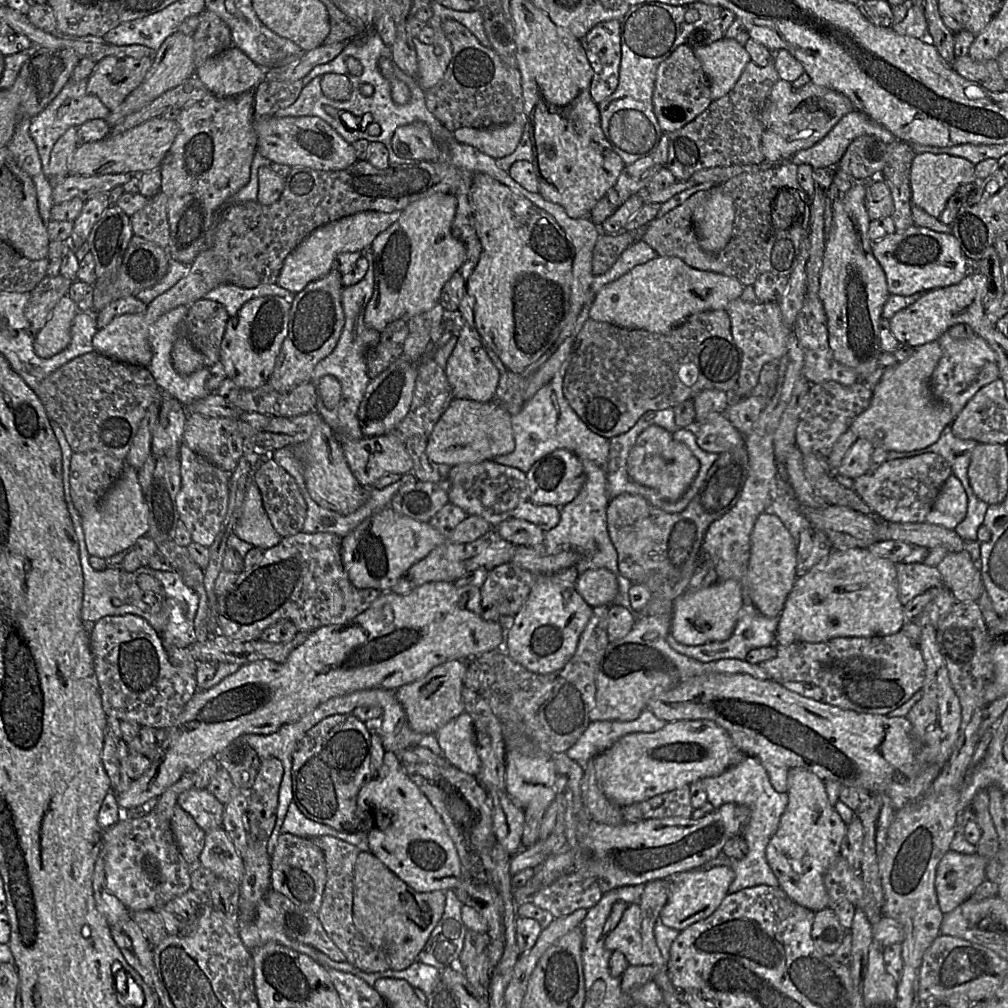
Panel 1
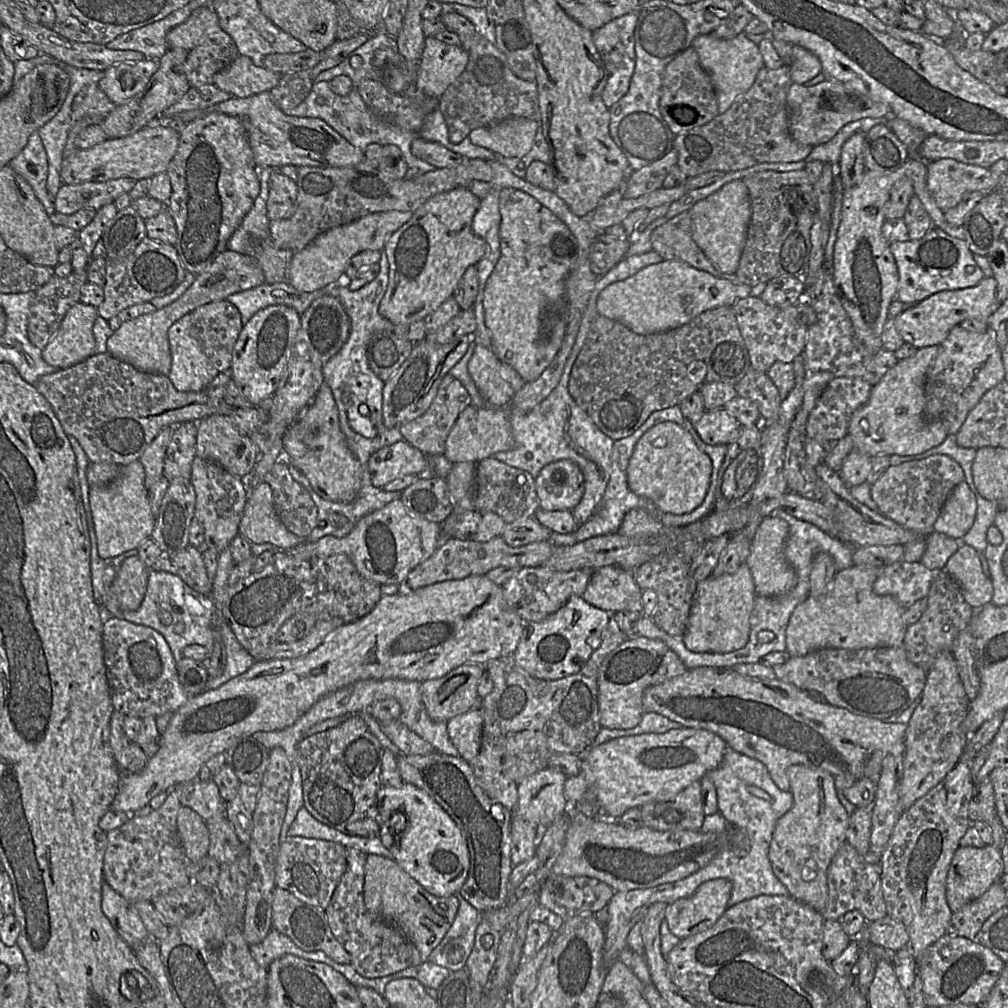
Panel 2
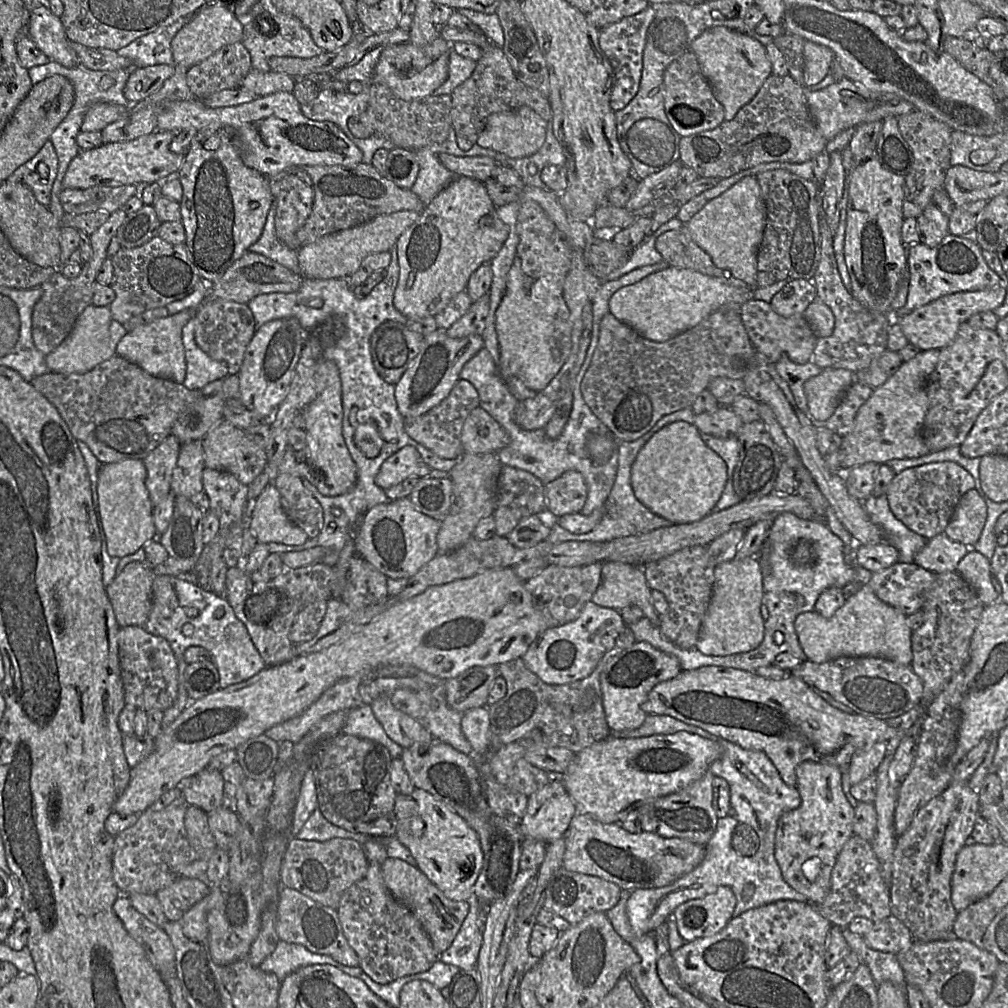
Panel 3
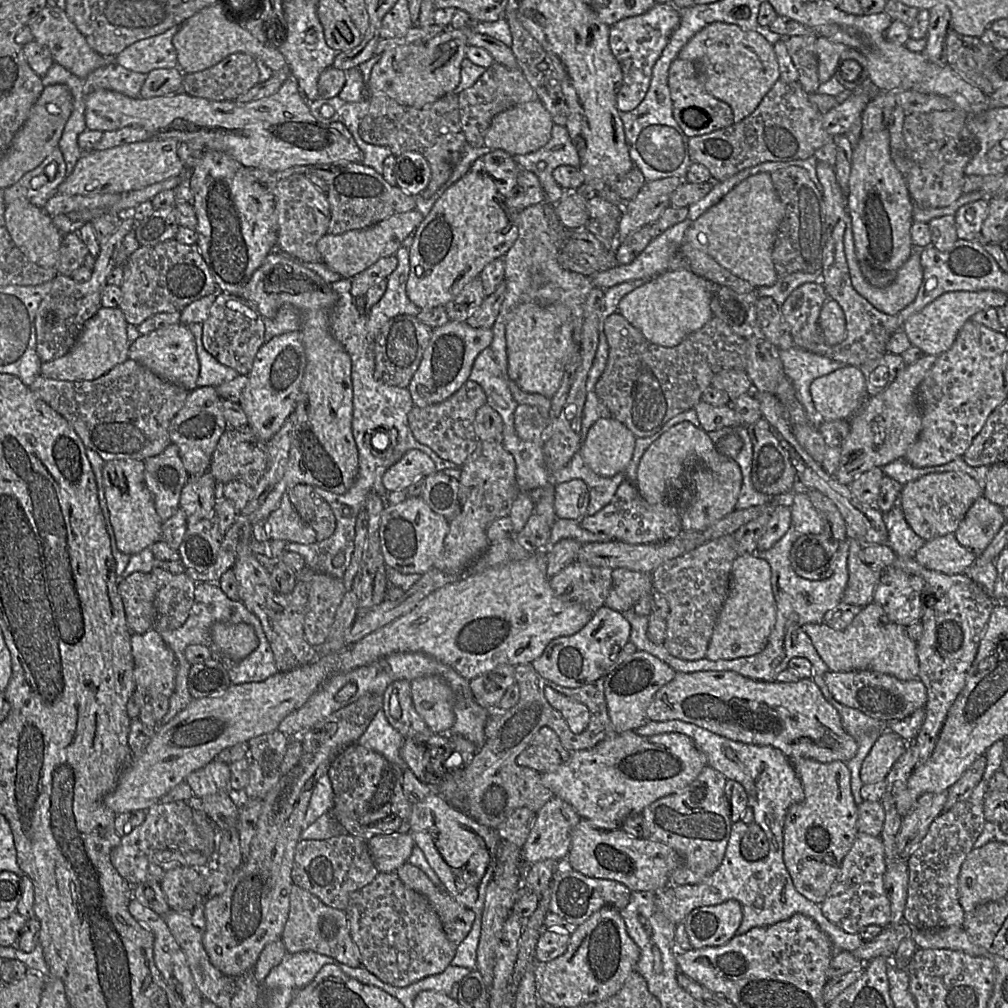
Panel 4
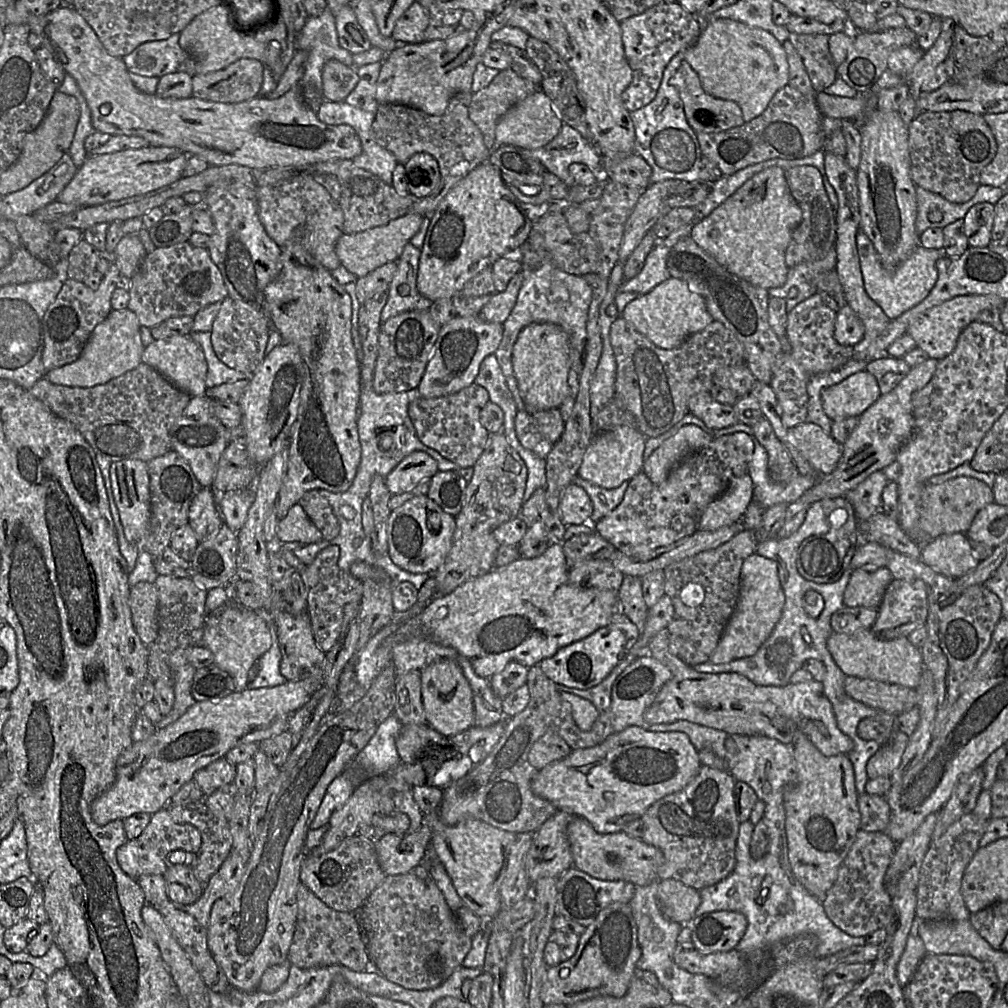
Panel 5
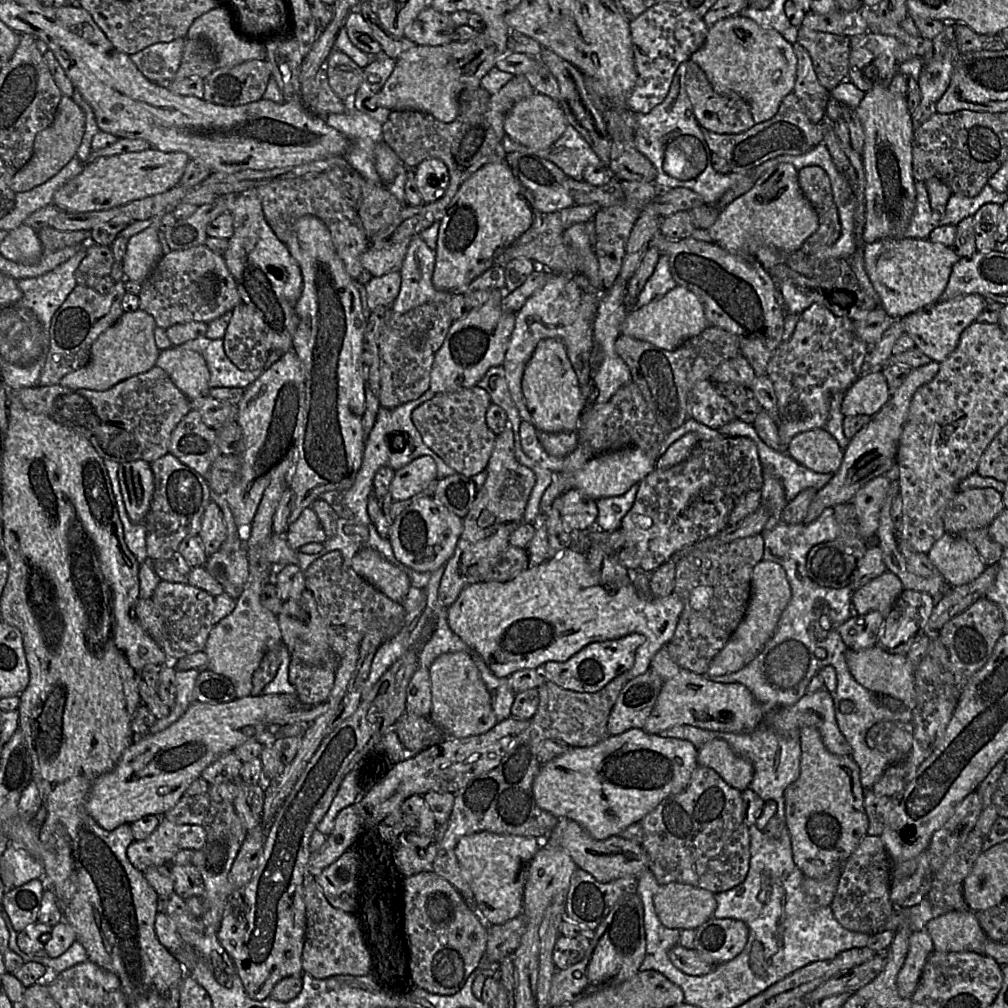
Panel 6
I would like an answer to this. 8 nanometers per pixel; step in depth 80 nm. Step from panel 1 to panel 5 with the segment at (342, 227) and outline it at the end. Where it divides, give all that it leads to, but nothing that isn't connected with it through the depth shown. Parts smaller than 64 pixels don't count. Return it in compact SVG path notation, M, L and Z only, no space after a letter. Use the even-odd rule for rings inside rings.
M410 212L383 226L374 227L357 233L345 233L337 240L335 252L341 265L343 265L349 272L358 278L366 276L373 270L388 262L397 262L404 247L419 231L423 222L424 217Z

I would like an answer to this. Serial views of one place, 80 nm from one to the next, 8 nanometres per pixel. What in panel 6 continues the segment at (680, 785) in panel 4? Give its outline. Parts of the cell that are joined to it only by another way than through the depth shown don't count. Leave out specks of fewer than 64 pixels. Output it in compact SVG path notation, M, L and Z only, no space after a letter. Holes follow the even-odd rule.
M632 728L589 747L570 747L543 765L532 784L537 805L556 816L579 823L591 837L604 840L619 835L654 810L667 797L681 792L698 766L698 749L688 740L649 734L644 728Z

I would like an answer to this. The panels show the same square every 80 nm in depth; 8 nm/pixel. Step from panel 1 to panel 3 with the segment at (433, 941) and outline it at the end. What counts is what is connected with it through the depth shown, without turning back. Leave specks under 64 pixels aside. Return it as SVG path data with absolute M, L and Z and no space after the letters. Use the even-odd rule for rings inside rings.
M470 900L469 912L450 947L440 953L439 961L459 967L461 970L474 970L482 944L483 922L481 904Z

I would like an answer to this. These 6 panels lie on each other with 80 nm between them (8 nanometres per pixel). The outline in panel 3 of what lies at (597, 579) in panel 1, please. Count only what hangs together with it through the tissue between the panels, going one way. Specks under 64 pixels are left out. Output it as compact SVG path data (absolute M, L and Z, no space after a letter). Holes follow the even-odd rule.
M621 562L602 563L601 582L591 602L616 611L637 606L644 617L659 627L659 615L651 604L651 590L642 567Z

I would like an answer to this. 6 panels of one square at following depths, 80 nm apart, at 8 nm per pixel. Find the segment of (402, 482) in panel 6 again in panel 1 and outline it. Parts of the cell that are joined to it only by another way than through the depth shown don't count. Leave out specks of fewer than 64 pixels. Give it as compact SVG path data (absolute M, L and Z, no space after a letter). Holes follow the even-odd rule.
M335 431L334 433L341 443L345 458L352 473L362 486L374 487L376 482L388 474L404 475L413 473L413 460L403 441L397 437L393 435L383 435L354 440L344 438L344 436L340 437Z

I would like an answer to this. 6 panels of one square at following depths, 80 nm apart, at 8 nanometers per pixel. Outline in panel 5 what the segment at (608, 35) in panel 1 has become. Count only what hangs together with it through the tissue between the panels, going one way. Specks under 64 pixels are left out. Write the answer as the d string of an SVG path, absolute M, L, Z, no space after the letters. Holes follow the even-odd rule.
M677 2L659 4L640 15L620 22L625 57L632 70L632 82L622 94L629 112L648 105L657 94L663 72L670 60L680 51L692 46L703 30L703 20L686 11Z

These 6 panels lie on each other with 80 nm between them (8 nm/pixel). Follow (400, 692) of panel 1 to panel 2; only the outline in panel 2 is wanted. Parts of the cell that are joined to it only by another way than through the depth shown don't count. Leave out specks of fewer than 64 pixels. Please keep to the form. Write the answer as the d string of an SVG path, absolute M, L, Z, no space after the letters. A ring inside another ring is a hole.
M463 664L441 678L422 681L422 703L428 716L448 722L476 709L482 704L477 687L484 671L483 664Z

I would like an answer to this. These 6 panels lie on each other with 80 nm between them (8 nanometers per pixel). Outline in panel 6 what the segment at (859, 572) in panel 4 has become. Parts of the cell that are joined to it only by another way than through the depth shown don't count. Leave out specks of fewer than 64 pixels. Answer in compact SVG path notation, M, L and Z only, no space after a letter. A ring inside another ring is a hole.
M887 570L852 593L852 609L855 614L880 612L887 615L904 590L901 580Z

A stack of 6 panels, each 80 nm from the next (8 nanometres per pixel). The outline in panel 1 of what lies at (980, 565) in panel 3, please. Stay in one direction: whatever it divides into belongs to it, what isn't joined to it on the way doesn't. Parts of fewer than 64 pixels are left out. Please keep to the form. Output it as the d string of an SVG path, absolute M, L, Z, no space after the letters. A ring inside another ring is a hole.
M966 549L949 553L937 568L941 573L942 584L959 602L977 603L983 592L986 592L981 572Z

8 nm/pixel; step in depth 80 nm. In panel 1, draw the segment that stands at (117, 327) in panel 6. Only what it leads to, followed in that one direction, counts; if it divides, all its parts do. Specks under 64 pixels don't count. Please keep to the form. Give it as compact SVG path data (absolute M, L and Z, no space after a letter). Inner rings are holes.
M68 296L56 304L45 326L35 335L34 350L39 357L50 358L67 348L72 321L79 312Z

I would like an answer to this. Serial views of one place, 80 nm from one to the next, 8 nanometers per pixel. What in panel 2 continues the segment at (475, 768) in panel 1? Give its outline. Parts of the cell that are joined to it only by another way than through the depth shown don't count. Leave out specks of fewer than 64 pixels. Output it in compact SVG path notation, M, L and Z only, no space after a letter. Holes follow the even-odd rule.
M472 709L447 722L449 738L458 755L471 763L480 751L483 733L483 713Z

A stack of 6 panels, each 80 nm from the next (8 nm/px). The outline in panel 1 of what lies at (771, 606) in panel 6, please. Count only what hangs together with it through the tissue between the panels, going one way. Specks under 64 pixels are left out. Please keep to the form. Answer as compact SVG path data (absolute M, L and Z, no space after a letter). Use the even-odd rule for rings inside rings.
M734 579L716 582L696 591L686 590L676 598L669 633L677 642L697 646L729 639L743 607L742 587Z

